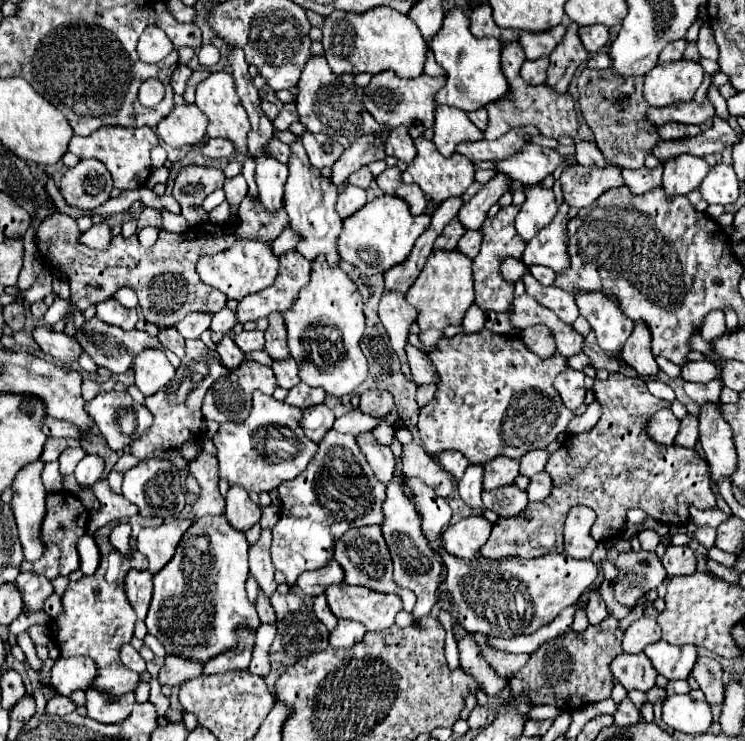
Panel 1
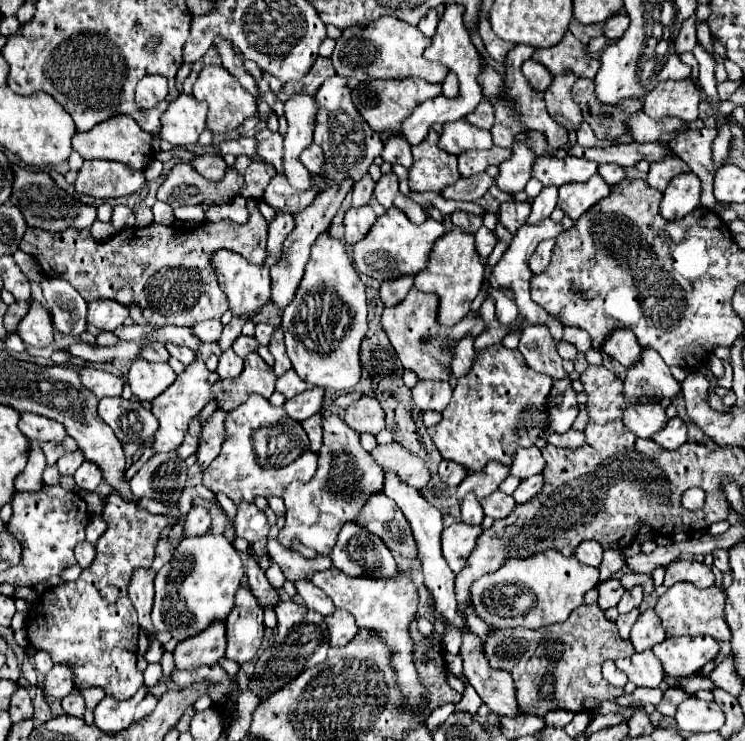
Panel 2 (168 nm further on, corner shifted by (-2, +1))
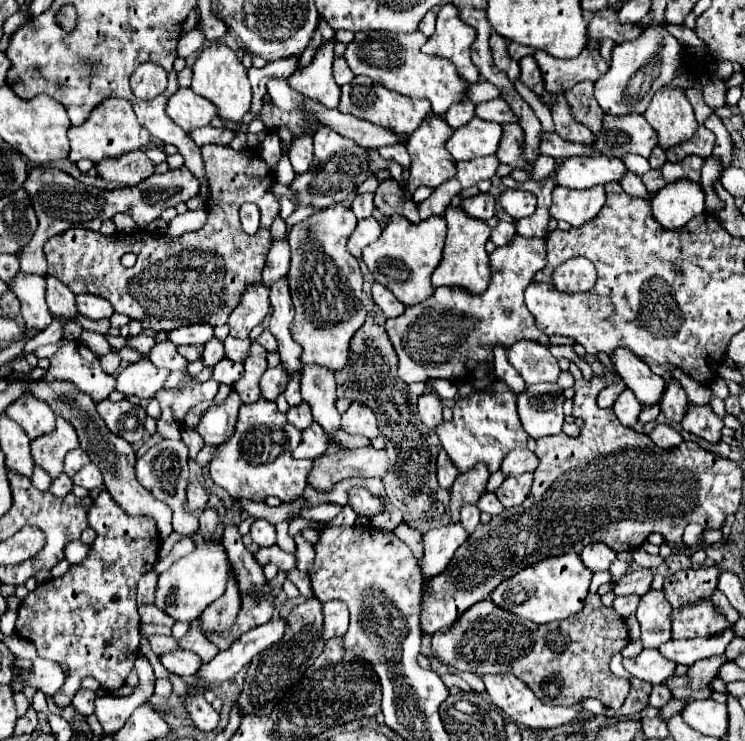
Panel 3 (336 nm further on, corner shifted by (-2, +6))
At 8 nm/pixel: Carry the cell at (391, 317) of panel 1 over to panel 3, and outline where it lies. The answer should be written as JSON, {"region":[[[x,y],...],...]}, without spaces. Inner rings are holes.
{"region":[[[515,234],[509,244],[497,248],[489,258],[491,282],[483,294],[471,296],[459,288],[439,286],[427,300],[407,306],[401,316],[385,322],[389,340],[399,356],[399,378],[403,382],[411,384],[427,378],[461,380],[477,362],[493,360],[491,348],[495,344],[511,346],[523,338],[545,346],[551,344],[549,336],[537,330],[535,318],[523,300],[533,274],[545,266],[545,242]]]}

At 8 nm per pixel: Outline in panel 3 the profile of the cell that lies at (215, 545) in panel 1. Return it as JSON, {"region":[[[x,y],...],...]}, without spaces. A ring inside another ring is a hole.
{"region":[[[213,538],[209,542],[203,540],[203,544],[195,546],[191,554],[177,560],[169,570],[159,574],[157,608],[169,614],[175,622],[193,622],[213,600],[225,592],[231,570],[233,568],[229,564],[225,546]]]}

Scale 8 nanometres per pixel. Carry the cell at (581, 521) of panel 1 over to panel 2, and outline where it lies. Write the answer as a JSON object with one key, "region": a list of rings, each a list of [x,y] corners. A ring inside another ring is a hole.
{"region":[[[583,541],[577,549],[575,549],[575,557],[585,563],[585,565],[593,565],[599,567],[601,559],[603,559],[603,547],[597,541]]]}

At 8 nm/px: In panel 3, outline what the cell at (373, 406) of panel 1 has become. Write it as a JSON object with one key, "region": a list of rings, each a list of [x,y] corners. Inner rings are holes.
{"region":[[[351,402],[349,410],[341,418],[341,426],[349,434],[363,434],[367,438],[375,438],[379,434],[373,410],[361,402]]]}

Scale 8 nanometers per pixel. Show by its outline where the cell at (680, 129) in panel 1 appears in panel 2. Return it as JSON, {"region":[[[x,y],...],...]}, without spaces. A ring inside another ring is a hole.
{"region":[[[703,127],[701,131],[687,131],[677,135],[673,141],[669,141],[669,149],[683,159],[691,171],[701,179],[703,187],[703,207],[713,209],[715,207],[715,195],[713,195],[713,163],[711,163],[711,143],[717,137],[717,129]]]}

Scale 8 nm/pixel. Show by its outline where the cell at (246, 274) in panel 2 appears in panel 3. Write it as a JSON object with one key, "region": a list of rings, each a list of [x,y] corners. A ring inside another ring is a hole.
{"region":[[[253,282],[245,288],[239,304],[229,316],[231,336],[247,338],[251,328],[261,324],[269,312],[269,286],[263,282]]]}

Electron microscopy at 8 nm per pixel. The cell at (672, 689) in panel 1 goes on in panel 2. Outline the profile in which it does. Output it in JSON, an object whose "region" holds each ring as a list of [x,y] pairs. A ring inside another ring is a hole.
{"region":[[[669,687],[669,689],[665,691],[665,695],[663,695],[661,703],[659,703],[655,709],[657,709],[661,715],[665,715],[665,717],[671,717],[671,715],[677,711],[679,703],[683,703],[687,697],[689,697],[689,695],[687,695],[683,689]]]}

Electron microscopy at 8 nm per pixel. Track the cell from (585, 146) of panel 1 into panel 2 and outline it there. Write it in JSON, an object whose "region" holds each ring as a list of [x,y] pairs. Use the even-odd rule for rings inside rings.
{"region":[[[599,165],[599,175],[605,179],[605,183],[609,185],[617,185],[621,183],[621,179],[625,179],[625,169],[617,167],[617,165]]]}

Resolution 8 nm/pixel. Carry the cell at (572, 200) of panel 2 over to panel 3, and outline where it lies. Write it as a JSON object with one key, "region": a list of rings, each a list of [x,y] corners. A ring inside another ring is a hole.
{"region":[[[555,186],[553,204],[549,206],[549,214],[555,220],[565,220],[573,228],[585,224],[595,218],[605,202],[603,186],[593,186],[587,190],[571,190],[563,186]]]}

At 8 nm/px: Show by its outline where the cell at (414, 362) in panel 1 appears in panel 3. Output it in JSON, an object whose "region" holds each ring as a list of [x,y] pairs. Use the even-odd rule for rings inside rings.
{"region":[[[421,394],[417,400],[417,408],[419,408],[419,416],[425,426],[435,428],[437,424],[443,422],[443,418],[441,418],[443,406],[441,406],[441,400],[437,394]]]}

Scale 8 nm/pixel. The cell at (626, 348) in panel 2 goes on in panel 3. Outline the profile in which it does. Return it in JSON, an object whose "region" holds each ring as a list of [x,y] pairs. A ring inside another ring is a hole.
{"region":[[[615,348],[611,354],[611,362],[621,380],[627,384],[627,388],[635,392],[639,402],[643,402],[645,406],[659,402],[661,392],[665,388],[665,380],[653,374],[645,360],[641,360],[627,348]]]}

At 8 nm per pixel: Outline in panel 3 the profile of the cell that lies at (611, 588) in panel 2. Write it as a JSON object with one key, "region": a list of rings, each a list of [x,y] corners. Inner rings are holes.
{"region":[[[647,568],[627,572],[621,580],[615,582],[613,594],[615,596],[629,596],[629,594],[643,596],[651,590],[651,580],[653,580],[653,572],[647,570]]]}

